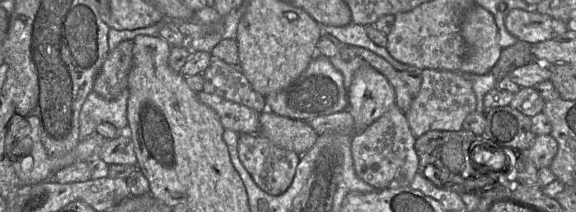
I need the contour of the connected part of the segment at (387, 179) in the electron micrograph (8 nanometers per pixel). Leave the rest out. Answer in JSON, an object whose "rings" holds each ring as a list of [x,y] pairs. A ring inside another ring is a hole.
{"rings":[[[395,104],[380,118],[362,132],[356,132],[351,138],[351,153],[356,175],[376,190],[410,186],[418,171],[418,156],[415,151],[416,138],[411,132],[405,114]]]}

